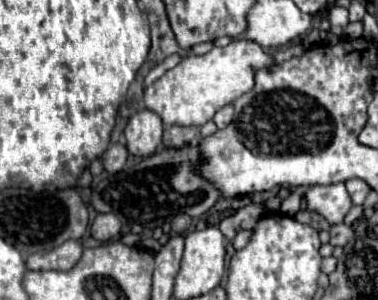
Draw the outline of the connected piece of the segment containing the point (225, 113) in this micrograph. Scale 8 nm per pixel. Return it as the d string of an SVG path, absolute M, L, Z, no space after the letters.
M226 105L226 107L222 107L216 115L214 115L214 123L218 125L218 129L224 129L230 121L232 121L232 115L234 115L234 109L232 109L232 105Z

